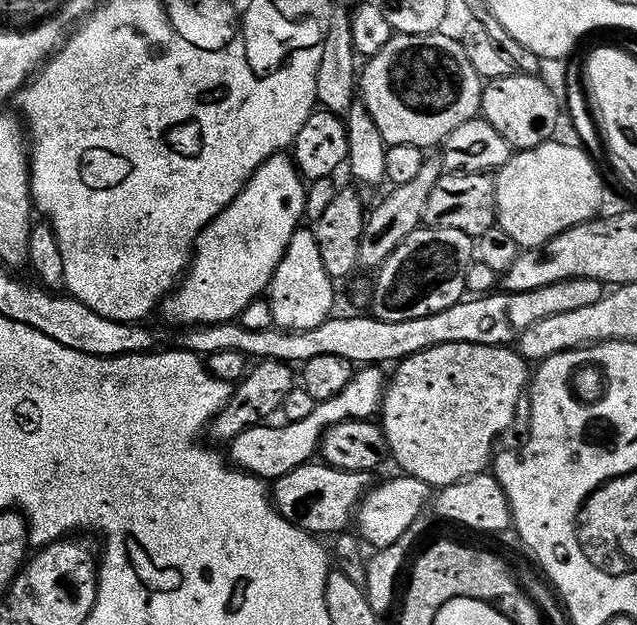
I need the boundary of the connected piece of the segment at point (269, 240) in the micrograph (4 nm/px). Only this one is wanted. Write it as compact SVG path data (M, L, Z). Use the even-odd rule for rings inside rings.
M287 153L271 155L245 181L245 185L229 201L227 207L217 213L215 219L203 226L203 232L195 238L193 254L177 286L162 300L161 312L171 323L202 325L205 323L229 323L240 318L243 310L260 298L271 286L271 275L281 261L289 245L289 237L301 226L303 206L307 203L305 180L295 166L294 158Z

